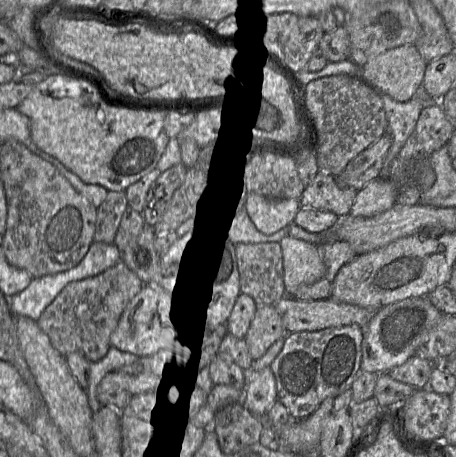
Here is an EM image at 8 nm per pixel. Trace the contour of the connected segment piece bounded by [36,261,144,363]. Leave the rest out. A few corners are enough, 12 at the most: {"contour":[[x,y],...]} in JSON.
{"contour":[[119,261],[68,284],[36,323],[97,362],[143,285]]}

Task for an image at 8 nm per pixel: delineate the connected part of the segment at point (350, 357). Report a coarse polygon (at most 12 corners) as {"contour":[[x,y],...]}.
{"contour":[[356,324],[287,333],[270,368],[304,419],[361,370]]}

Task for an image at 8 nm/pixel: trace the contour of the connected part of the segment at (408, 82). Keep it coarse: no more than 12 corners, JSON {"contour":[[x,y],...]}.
{"contour":[[406,44],[370,58],[359,78],[407,102],[427,63]]}

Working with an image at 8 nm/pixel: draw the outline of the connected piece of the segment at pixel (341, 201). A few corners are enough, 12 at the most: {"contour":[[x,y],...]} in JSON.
{"contour":[[320,170],[305,187],[300,207],[350,213],[355,189]]}

